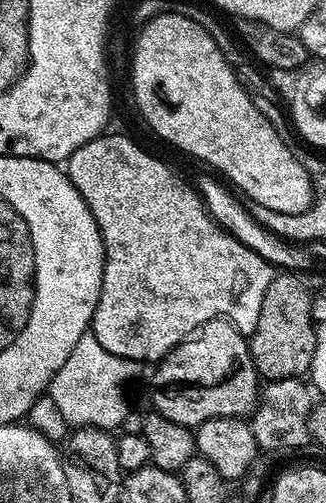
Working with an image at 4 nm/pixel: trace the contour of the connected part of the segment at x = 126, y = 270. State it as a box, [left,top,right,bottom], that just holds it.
[66,132,274,364]

